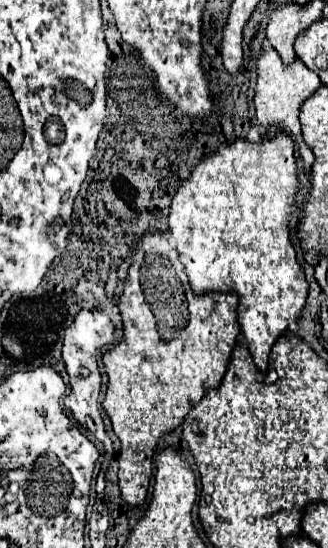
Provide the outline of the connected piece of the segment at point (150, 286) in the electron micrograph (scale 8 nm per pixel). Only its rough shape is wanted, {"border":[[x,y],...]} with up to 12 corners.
{"border":[[148,229],[102,407],[138,507],[160,437],[226,373],[238,297],[194,295]]}

